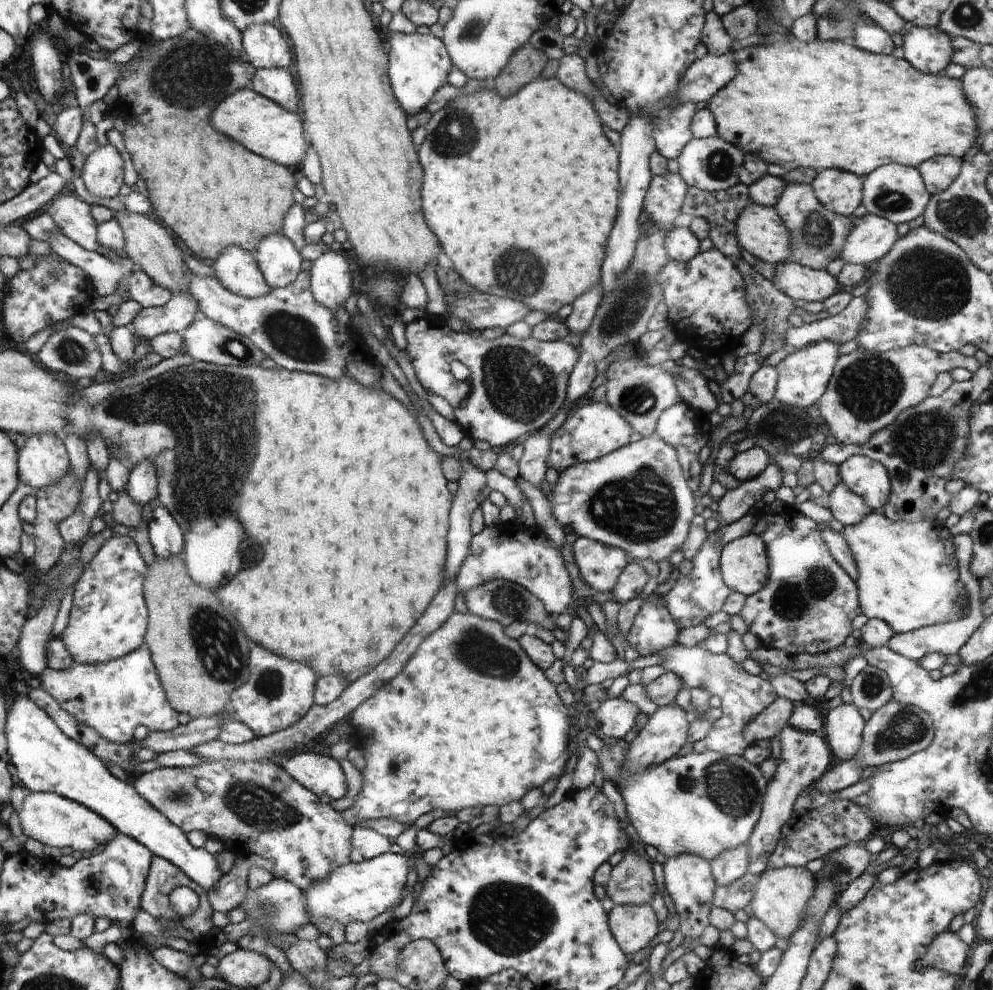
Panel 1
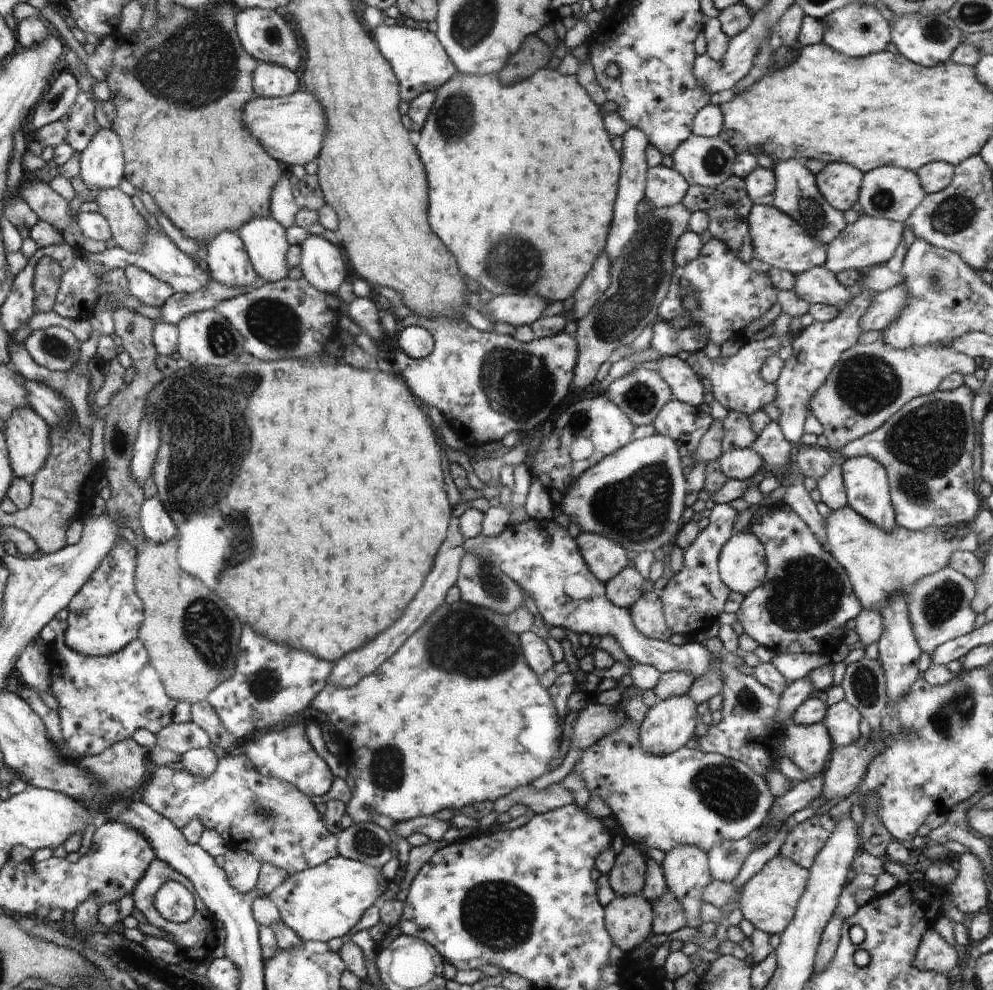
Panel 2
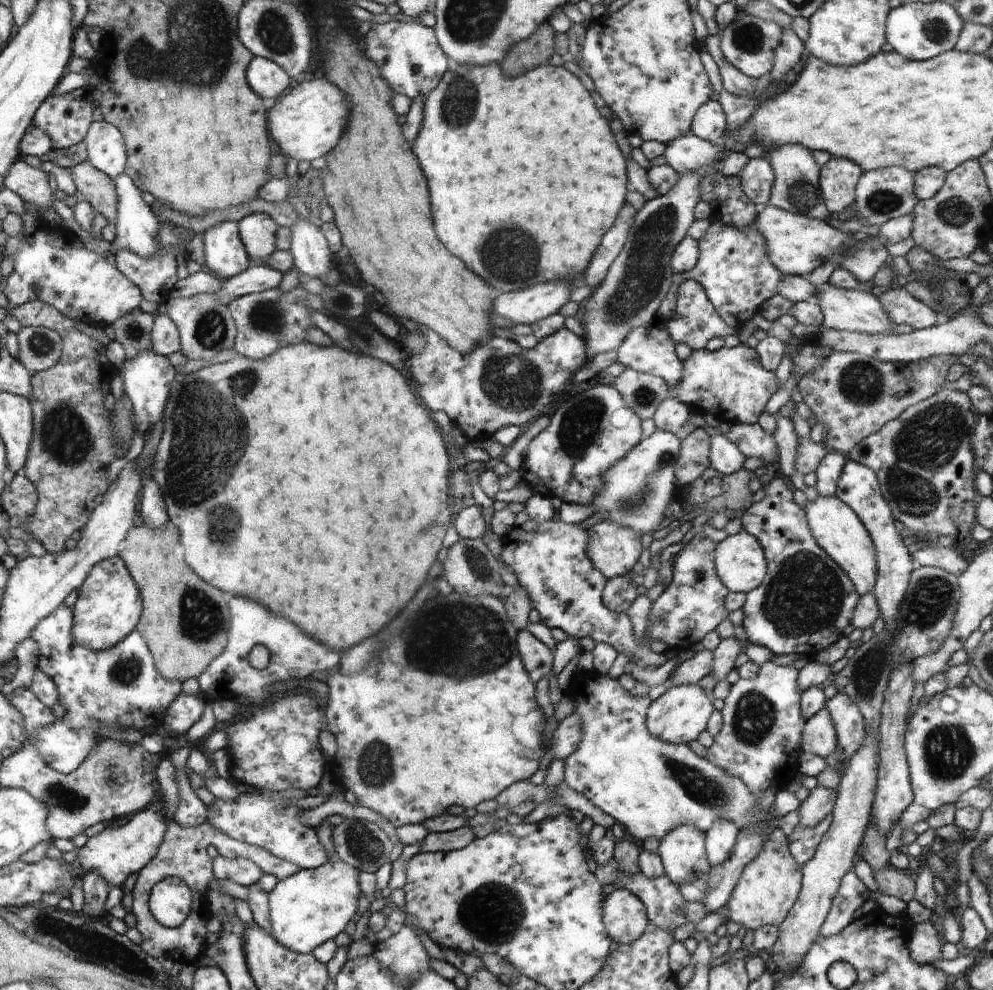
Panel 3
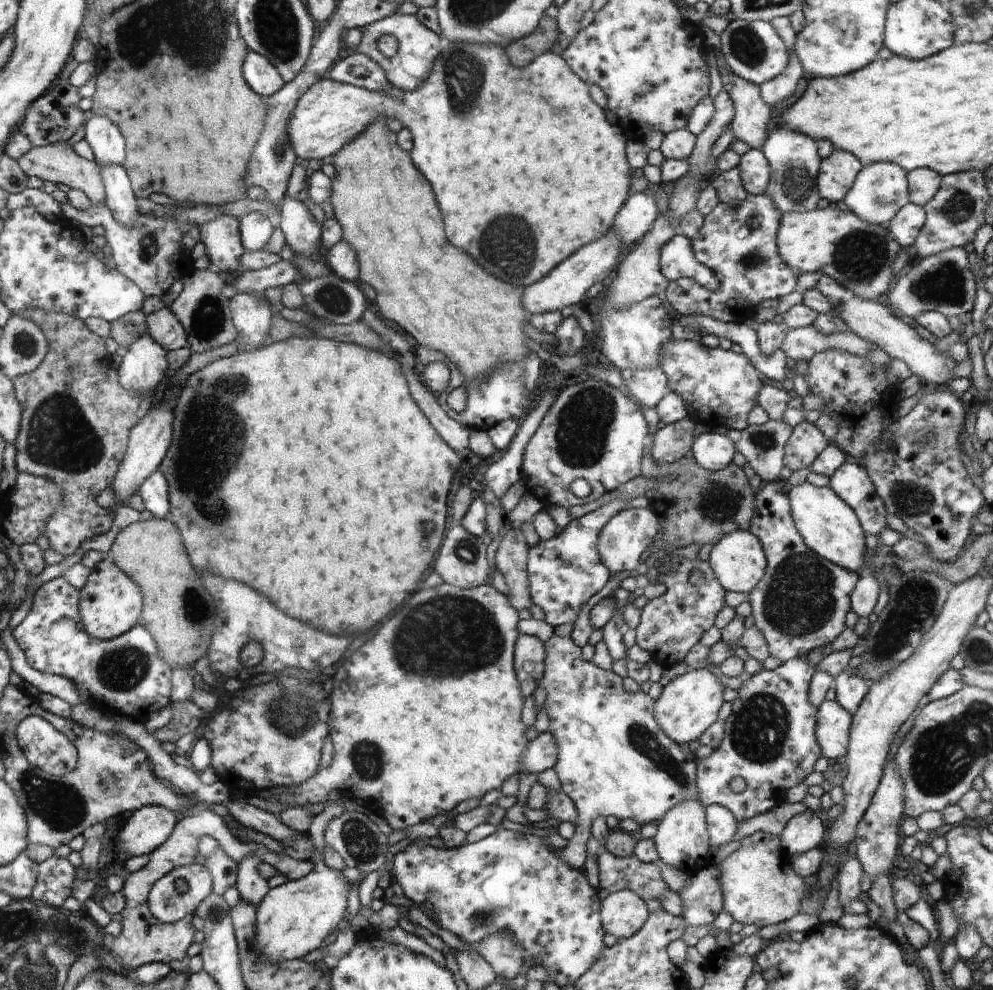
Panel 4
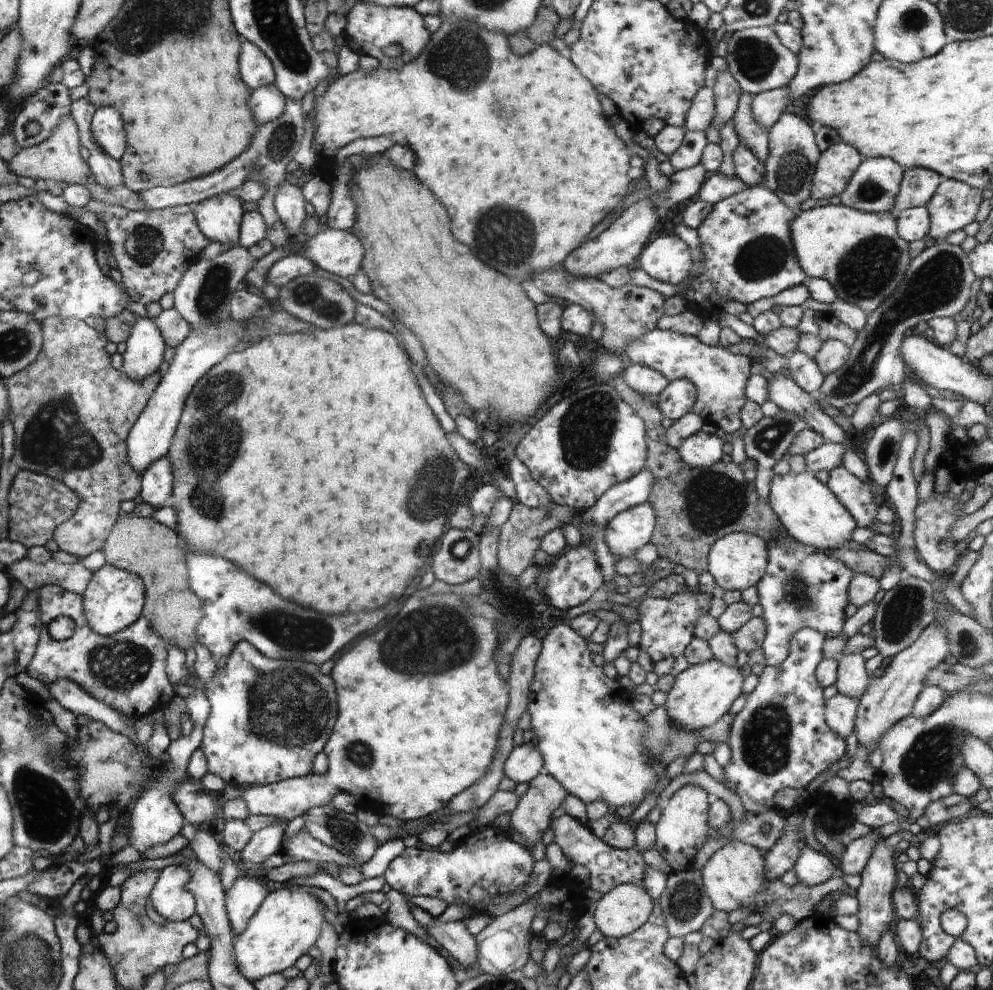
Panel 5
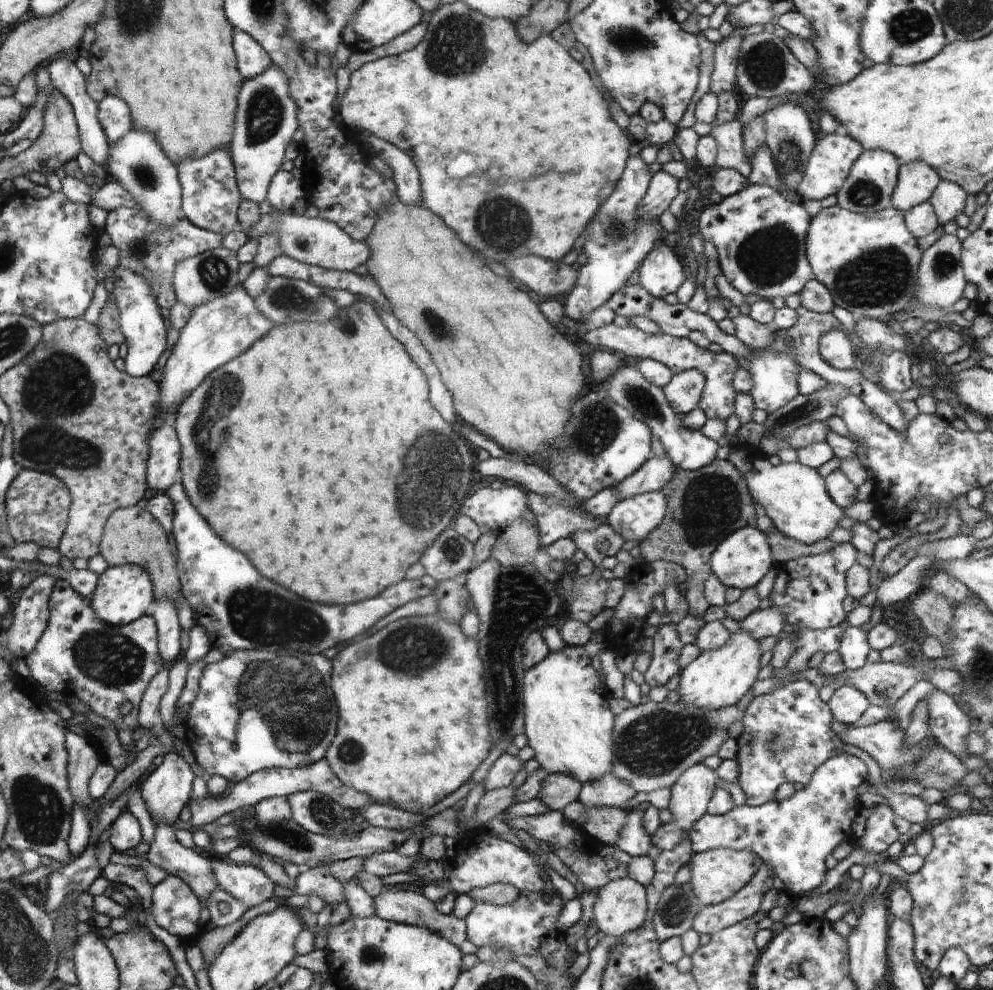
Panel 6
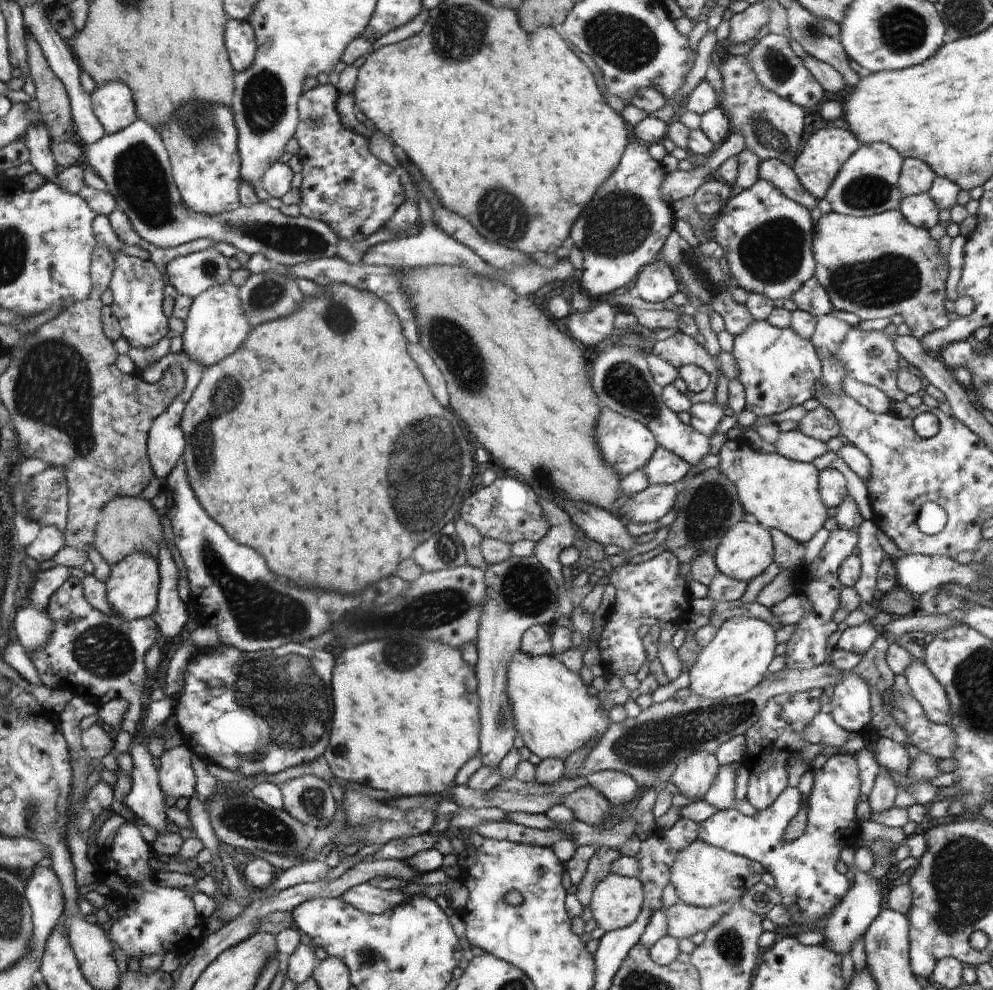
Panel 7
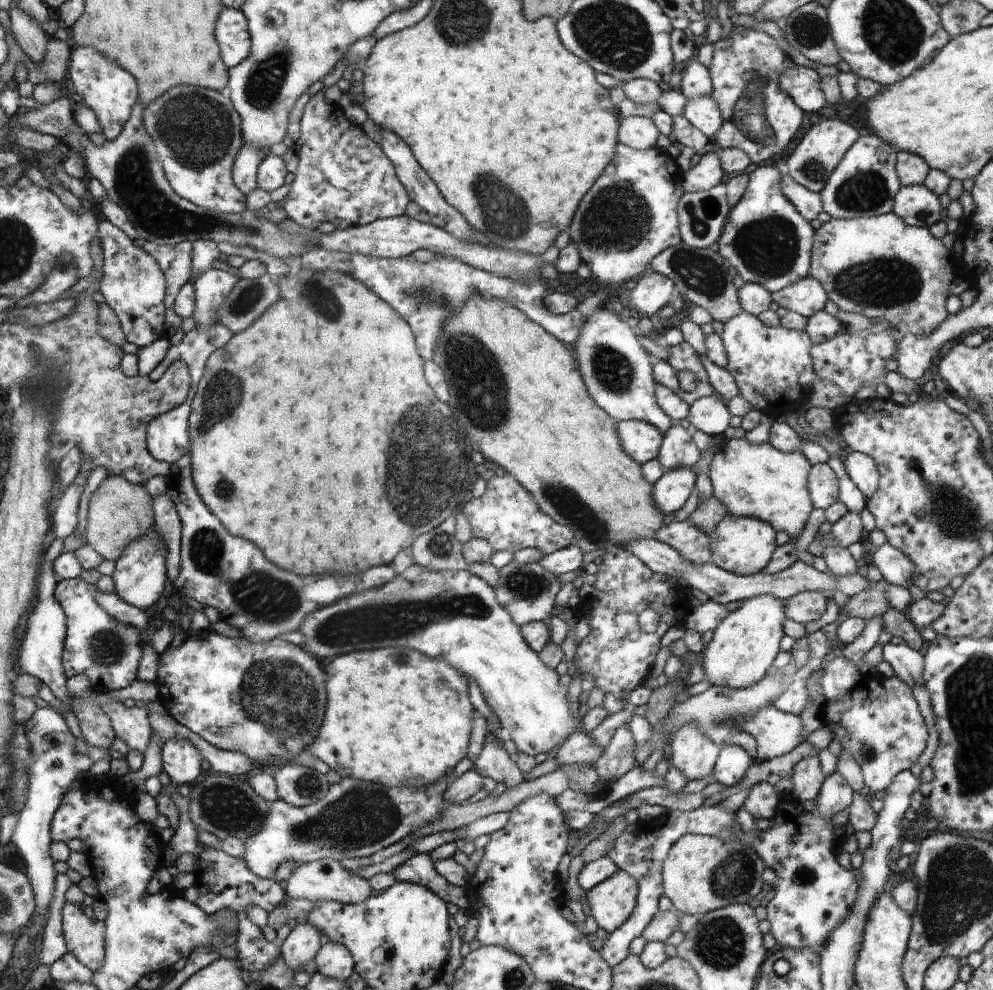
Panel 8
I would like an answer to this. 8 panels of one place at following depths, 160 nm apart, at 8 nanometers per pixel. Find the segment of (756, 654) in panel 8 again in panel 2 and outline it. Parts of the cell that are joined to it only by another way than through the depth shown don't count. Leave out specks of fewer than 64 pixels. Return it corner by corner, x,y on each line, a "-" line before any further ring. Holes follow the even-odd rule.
688,696
670,697
663,701
658,701
650,707
645,715
644,721
639,727
639,737
642,748
647,753
663,755
673,753
676,749
681,749
686,742
692,738
696,730
697,704

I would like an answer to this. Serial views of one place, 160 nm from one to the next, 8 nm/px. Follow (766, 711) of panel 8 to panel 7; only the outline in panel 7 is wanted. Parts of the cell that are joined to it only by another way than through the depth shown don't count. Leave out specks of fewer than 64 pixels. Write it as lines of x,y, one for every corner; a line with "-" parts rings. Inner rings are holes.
820,712
803,732
803,739
810,744
843,747
849,740
850,732
838,726
830,714

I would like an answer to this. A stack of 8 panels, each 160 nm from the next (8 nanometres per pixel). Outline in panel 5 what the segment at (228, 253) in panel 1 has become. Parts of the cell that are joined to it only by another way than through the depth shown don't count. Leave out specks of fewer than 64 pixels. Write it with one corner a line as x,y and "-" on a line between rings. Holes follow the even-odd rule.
236,193
206,199
193,212
201,231
210,242
239,244
239,230
244,211

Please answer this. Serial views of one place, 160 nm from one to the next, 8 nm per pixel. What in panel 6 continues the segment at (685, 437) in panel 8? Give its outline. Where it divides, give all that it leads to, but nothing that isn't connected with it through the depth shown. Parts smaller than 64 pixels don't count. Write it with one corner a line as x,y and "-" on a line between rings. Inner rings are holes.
652,456
637,472
629,479
622,480
617,485
618,498
632,498
638,494
653,491
661,491
666,484
672,480
676,466
668,456

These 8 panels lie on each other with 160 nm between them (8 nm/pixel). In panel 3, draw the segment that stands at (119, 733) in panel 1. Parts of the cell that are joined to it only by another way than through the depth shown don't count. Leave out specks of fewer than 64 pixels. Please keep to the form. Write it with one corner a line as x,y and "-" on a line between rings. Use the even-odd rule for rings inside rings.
62,604
30,636
40,646
37,668
55,682
59,704
67,711
54,724
40,727
37,738
29,741
35,744
50,767
64,774
76,771
89,752
106,740
98,734
100,728
136,726
136,730
144,730
154,727
158,732
165,726
169,708
181,694
182,686
178,681
166,680
158,672
150,649
137,630
125,636
116,647
94,651
76,643
72,636
73,620
73,609

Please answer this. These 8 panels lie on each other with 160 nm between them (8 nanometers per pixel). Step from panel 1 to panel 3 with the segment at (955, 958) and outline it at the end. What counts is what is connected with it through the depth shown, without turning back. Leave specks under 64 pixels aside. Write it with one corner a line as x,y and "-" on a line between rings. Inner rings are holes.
930,921
913,925
912,936
908,948
911,959
919,965
932,965
936,960
943,959
944,942

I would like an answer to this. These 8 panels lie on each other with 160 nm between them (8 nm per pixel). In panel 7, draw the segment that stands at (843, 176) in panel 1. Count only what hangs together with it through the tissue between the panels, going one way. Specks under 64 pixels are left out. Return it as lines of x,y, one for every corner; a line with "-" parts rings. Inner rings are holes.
821,128
805,142
802,152
791,166
802,186
819,201
824,199
842,164
860,148
861,142
849,131
841,128

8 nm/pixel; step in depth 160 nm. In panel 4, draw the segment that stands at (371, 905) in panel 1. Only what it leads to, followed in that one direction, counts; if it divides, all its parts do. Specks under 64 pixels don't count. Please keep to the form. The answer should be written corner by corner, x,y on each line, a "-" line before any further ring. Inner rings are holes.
320,864
302,879
287,880
283,885
269,889
257,906
257,947
276,962
301,959
312,950
320,949
326,936
332,934
340,918
344,918
350,890
351,886
339,870

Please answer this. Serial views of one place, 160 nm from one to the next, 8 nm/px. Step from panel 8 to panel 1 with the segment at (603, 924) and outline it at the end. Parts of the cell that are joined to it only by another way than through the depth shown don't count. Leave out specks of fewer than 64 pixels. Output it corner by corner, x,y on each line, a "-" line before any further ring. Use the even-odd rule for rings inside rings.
615,905
608,915
609,927
626,954
647,948
660,931
660,922
650,905

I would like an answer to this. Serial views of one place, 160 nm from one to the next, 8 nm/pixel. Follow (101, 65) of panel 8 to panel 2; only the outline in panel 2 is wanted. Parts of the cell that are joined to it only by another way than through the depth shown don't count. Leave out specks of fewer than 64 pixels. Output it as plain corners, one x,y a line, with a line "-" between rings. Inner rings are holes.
99,128
79,156
80,178
92,191
116,188
124,178
123,146
111,129

